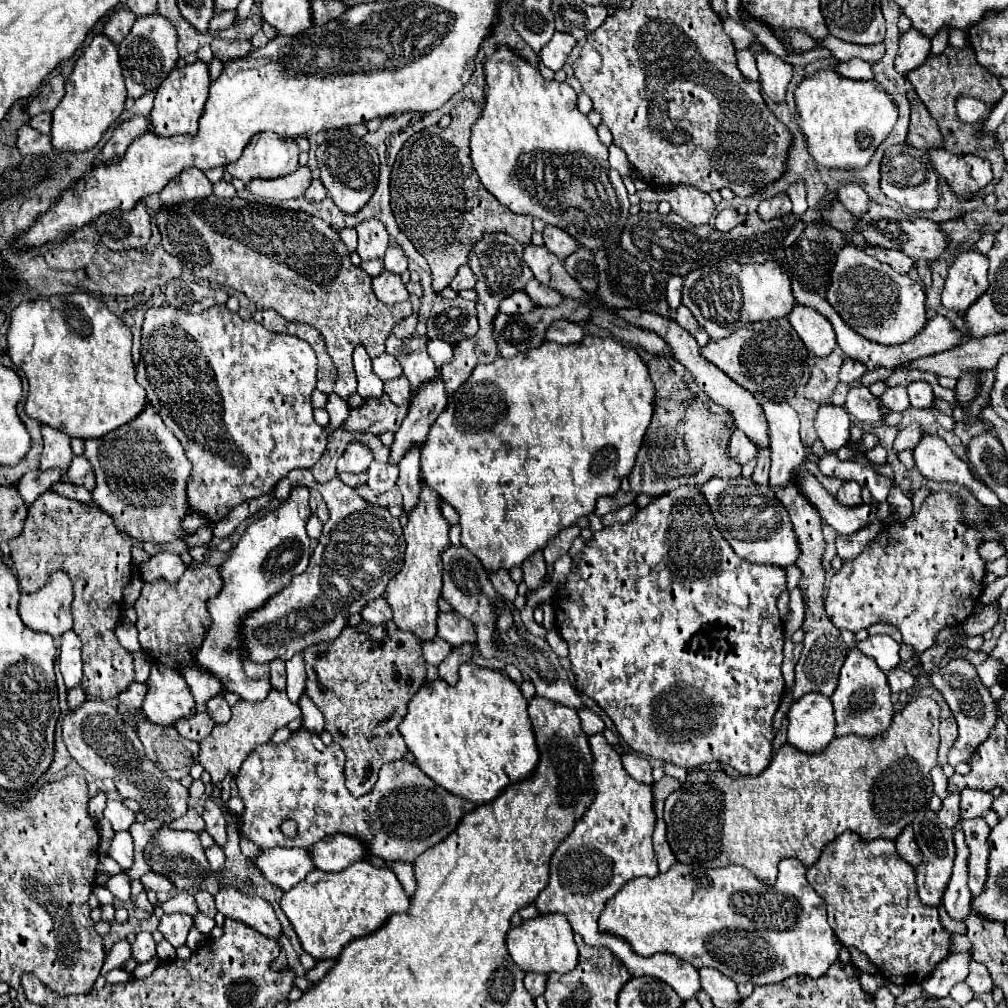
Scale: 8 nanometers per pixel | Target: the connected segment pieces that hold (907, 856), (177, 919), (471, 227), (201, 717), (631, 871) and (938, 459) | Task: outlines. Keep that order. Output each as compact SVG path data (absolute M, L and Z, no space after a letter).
M910 825L898 835L898 839L896 839L896 851L912 867L918 867L922 863L922 853L918 853L918 845L914 841L914 833L912 833Z
M170 913L170 915L164 915L160 919L160 925L158 925L158 931L164 935L166 941L170 941L174 947L180 947L186 943L186 937L188 937L188 931L192 929L194 925L194 919L190 915L184 915L184 913Z
M462 99L450 111L452 123L446 129L442 129L442 127L426 127L420 133L414 133L404 143L404 147L396 155L396 161L394 161L392 173L390 173L392 211L394 211L394 217L396 217L396 223L402 229L402 233L412 241L412 245L418 249L418 253L428 261L428 265L432 269L432 277L434 277L432 279L432 289L436 293L440 293L442 289L446 289L450 285L450 281L454 279L460 265L468 263L470 247L476 241L480 241L484 233L504 231L504 233L512 235L522 247L528 245L530 235L532 235L532 219L512 213L494 195L490 195L484 189L484 185L480 183L478 173L476 173L476 169L474 169L474 165L470 161L470 149L468 149L470 125L476 123L480 113L482 113L480 103L476 103L472 99Z
M198 711L194 717L190 717L190 721L182 721L182 725L174 725L174 729L178 729L178 733L182 733L182 737L186 739L202 741L204 737L210 735L214 725L216 723L206 711Z
M602 733L590 735L588 745L592 751L592 789L596 793L594 801L586 807L584 815L576 821L574 829L562 839L554 855L550 857L550 883L538 895L536 909L540 913L564 913L586 945L608 947L616 953L632 975L650 975L668 983L684 1001L692 999L700 987L698 969L688 961L668 953L656 953L652 957L638 957L630 945L620 941L610 933L598 933L598 917L604 903L622 889L622 885L634 877L654 877L658 875L658 865L654 861L652 831L656 825L656 815L652 809L652 787L634 781L622 767L620 755L608 745Z
M924 433L918 445L914 447L912 457L922 477L930 481L938 481L938 483L942 481L960 483L968 487L980 503L992 509L998 509L1004 505L994 491L990 491L986 485L982 485L980 481L972 477L968 465L956 457L956 453L946 445L946 441L940 435Z

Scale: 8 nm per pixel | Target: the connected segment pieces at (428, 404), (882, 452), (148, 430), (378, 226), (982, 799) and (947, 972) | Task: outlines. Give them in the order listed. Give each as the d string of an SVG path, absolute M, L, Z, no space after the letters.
M442 379L432 381L422 389L422 393L414 393L410 401L410 409L406 419L402 421L402 427L394 433L394 443L390 447L388 463L398 465L398 461L404 457L404 453L412 447L420 447L422 441L426 441L426 433L430 431L430 425L436 421L436 417L446 409L448 395L444 391Z
M875 447L865 453L866 458L875 465L883 465L886 462L887 450L880 447Z
M148 405L142 411L142 417L138 417L138 421L132 421L130 425L122 425L122 429L108 433L98 441L86 439L84 455L92 463L96 475L96 487L92 491L92 499L120 531L126 531L134 539L156 541L156 543L178 541L186 535L180 523L190 513L186 509L186 477L190 477L190 461L186 459L180 441L164 425L162 417L152 405Z
M366 219L358 227L358 249L362 261L368 259L382 259L388 249L388 231L378 219Z
M964 789L960 793L960 817L962 819L974 819L974 817L982 817L990 807L992 807L992 793L988 791L980 791L980 789Z
M950 951L950 955L946 959L942 959L934 967L930 977L922 983L922 989L932 997L948 996L950 989L956 983L966 979L968 963L970 963L970 955L968 953L954 953L954 951Z

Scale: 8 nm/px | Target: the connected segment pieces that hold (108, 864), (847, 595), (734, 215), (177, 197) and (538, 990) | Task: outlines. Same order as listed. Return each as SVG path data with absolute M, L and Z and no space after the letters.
M100 856L97 870L109 873L111 876L122 872L121 867L110 857Z
M948 491L932 493L916 515L888 523L856 559L844 561L824 595L830 621L852 633L872 623L892 623L920 655L936 645L942 629L968 619L982 595L986 563L978 553L982 533L962 517L960 507L962 501Z
M726 207L726 209L722 209L718 215L716 215L716 223L714 223L714 227L718 229L718 231L730 231L730 229L734 229L738 223L742 223L744 221L744 213L738 213L736 209L732 209L732 207Z
M190 167L162 189L160 201L162 205L176 205L182 201L190 201L194 197L208 197L208 195L212 195L212 183L204 175L204 171Z
M528 973L526 977L524 977L524 987L526 987L526 991L536 999L536 997L540 997L542 993L544 993L544 983L546 983L546 975L536 975L536 973Z

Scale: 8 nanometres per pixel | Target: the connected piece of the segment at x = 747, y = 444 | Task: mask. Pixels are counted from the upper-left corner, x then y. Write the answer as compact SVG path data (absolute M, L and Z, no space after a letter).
M734 429L730 435L730 443L728 443L728 457L744 465L750 459L754 459L756 453L758 453L758 447L746 435L742 435L740 429Z

